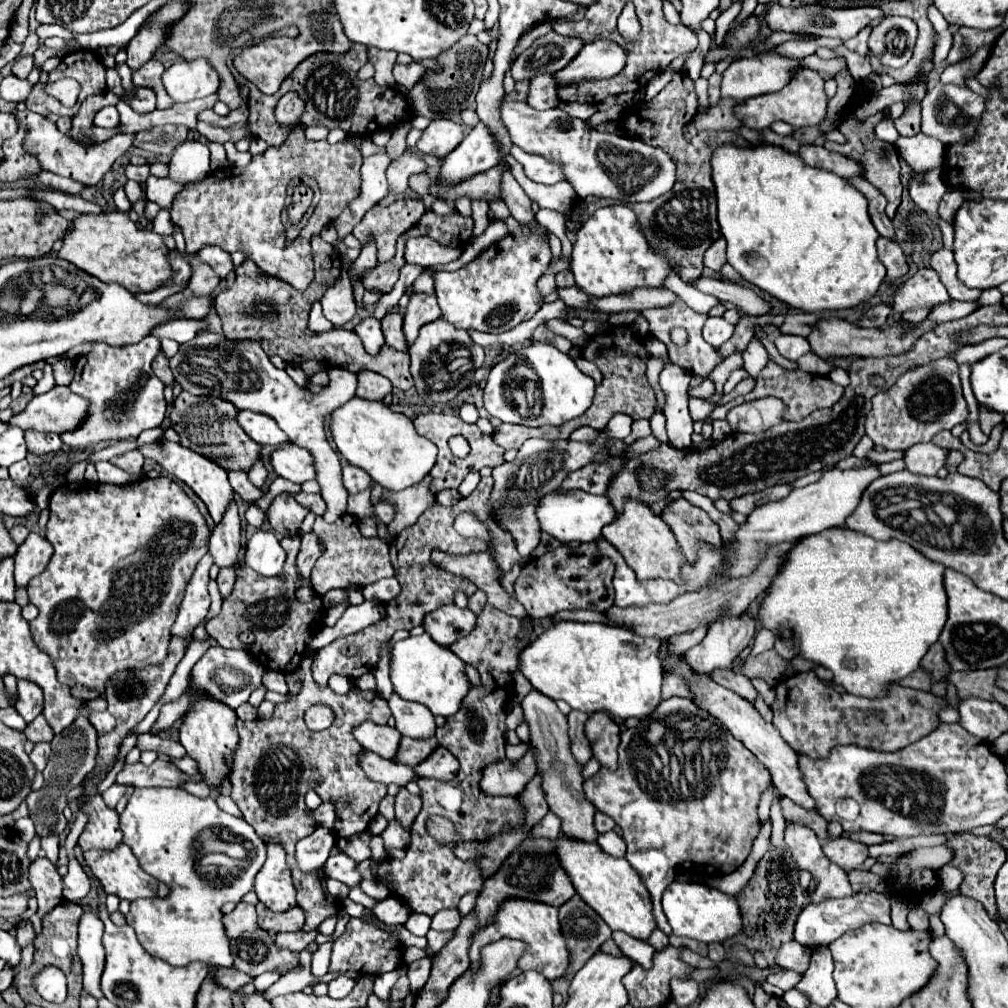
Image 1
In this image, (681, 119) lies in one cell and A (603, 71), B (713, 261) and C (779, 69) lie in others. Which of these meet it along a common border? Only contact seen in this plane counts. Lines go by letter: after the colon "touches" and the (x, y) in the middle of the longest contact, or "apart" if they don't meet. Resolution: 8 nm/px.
A: apart
B: touches (707, 249)
C: apart

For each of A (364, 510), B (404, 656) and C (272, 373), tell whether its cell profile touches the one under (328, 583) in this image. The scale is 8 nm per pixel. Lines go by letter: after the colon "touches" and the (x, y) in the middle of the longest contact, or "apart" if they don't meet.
A: touches (353, 515)
B: apart
C: touches (333, 521)

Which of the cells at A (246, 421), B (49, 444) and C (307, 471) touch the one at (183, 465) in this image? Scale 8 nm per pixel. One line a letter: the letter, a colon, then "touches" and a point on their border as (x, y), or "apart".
A: apart
B: apart
C: apart

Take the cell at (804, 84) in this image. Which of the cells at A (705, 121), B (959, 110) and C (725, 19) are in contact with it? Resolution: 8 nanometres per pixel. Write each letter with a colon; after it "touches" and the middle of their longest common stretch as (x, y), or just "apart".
A: touches (737, 115)
B: apart
C: apart

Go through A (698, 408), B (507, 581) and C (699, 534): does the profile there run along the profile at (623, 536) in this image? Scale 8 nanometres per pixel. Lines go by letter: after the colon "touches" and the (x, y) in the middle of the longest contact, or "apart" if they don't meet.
A: apart
B: apart
C: touches (674, 536)

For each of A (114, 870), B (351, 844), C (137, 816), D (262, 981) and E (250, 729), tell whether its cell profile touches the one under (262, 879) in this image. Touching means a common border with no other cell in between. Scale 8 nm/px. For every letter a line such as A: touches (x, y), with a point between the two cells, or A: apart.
A: apart
B: apart
C: touches (261, 867)
D: apart
E: touches (288, 867)

